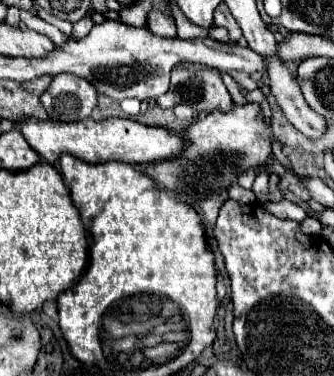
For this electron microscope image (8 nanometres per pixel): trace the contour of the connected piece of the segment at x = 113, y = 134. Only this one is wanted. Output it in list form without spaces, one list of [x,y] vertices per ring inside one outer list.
[[[91,117],[85,121],[63,123],[63,121],[37,121],[37,119],[21,119],[17,129],[23,133],[25,141],[31,149],[41,157],[41,161],[55,165],[61,155],[73,155],[85,163],[103,163],[103,161],[123,161],[131,165],[145,165],[159,159],[179,155],[183,147],[183,139],[179,135],[171,135],[163,127],[149,127],[141,125],[131,119],[103,119],[93,121]]]

